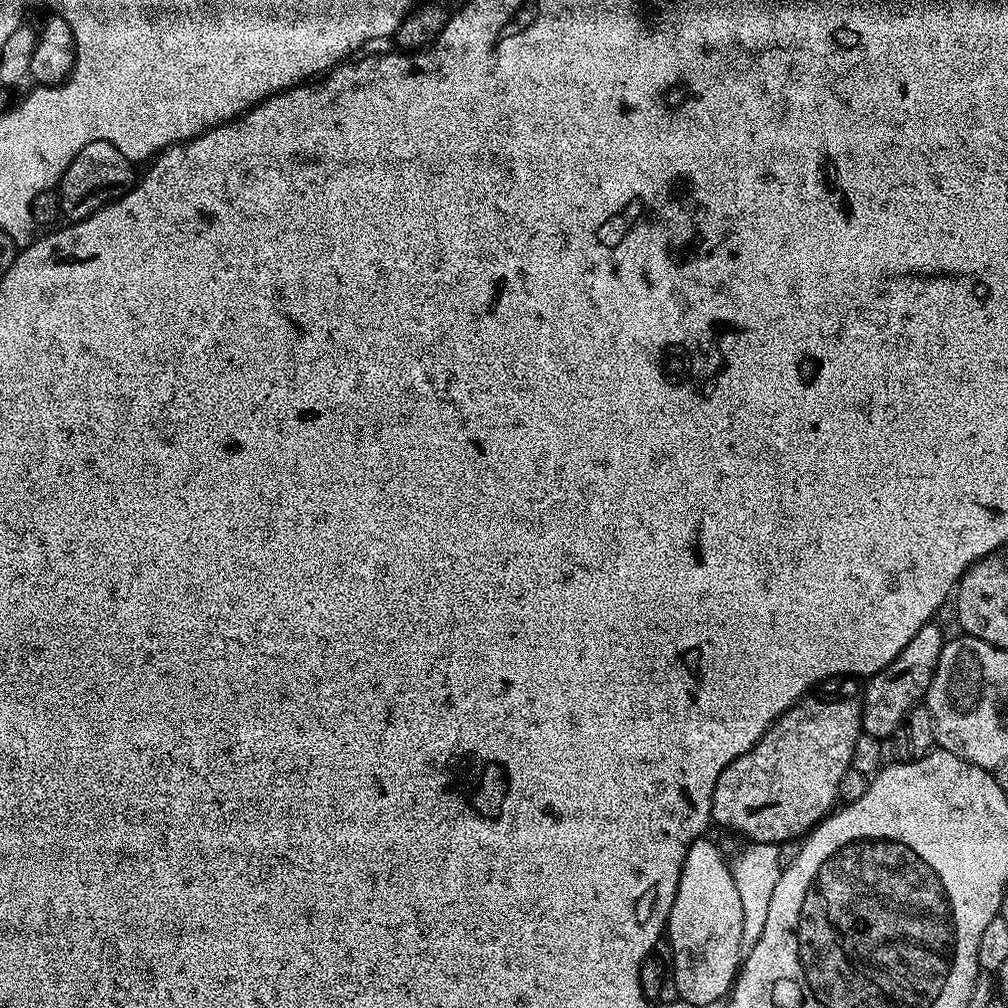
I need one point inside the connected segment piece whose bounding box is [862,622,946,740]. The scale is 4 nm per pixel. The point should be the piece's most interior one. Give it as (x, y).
(890, 694)

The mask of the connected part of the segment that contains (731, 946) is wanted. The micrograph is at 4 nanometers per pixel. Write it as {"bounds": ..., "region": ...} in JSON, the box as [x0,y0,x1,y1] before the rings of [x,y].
{"bounds":[666,839,742,1006],"region":[[[708,839],[695,840],[690,850],[686,850],[686,862],[678,878],[678,890],[666,929],[666,940],[672,943],[671,983],[676,986],[677,997],[694,1006],[707,1006],[710,1002],[724,1000],[736,983],[736,974],[742,963],[742,902],[738,898],[738,886],[734,886],[729,861],[724,861],[719,846]]]}

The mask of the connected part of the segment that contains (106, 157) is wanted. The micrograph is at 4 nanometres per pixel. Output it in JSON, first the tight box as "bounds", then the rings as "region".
{"bounds":[58,142,134,222],"region":[[[90,142],[90,146],[82,146],[78,154],[64,171],[58,185],[60,211],[63,219],[68,222],[85,220],[100,208],[105,208],[112,201],[123,196],[134,183],[132,176],[133,161],[124,157],[110,142]]]}

